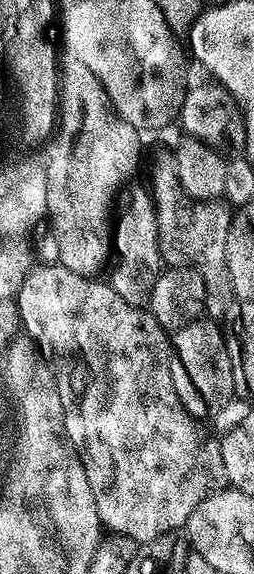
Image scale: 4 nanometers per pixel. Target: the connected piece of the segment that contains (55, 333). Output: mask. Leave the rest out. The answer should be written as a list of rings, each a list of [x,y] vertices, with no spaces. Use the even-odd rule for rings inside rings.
[[[40,264],[36,265],[34,268],[27,272],[26,278],[21,284],[17,293],[19,320],[22,329],[29,337],[35,339],[40,347],[46,348],[46,346],[48,346],[48,348],[51,350],[63,350],[65,357],[80,358],[80,360],[83,361],[85,365],[87,365],[87,379],[85,379],[83,382],[83,399],[80,400],[79,407],[77,407],[76,410],[73,410],[73,408],[67,408],[65,410],[65,432],[68,433],[68,438],[72,442],[72,446],[76,450],[77,456],[80,457],[81,464],[84,465],[85,475],[88,476],[89,485],[93,490],[93,497],[97,504],[97,516],[102,522],[102,525],[106,527],[106,529],[112,534],[129,536],[132,538],[132,540],[134,540],[134,542],[146,544],[148,542],[152,542],[153,540],[157,540],[166,534],[174,534],[176,532],[182,531],[184,527],[186,527],[189,516],[193,516],[193,511],[197,508],[197,504],[201,504],[201,500],[205,500],[209,496],[213,496],[216,494],[216,492],[218,492],[218,490],[224,489],[224,487],[228,485],[227,477],[225,476],[225,460],[221,460],[221,448],[219,447],[220,439],[216,437],[216,435],[212,433],[208,427],[207,431],[206,428],[203,427],[206,425],[204,425],[200,419],[194,418],[194,416],[188,412],[188,410],[185,408],[185,404],[181,404],[181,396],[177,396],[177,388],[173,388],[173,372],[171,371],[171,339],[169,337],[168,331],[164,330],[161,324],[157,324],[157,320],[152,316],[150,309],[141,306],[134,306],[133,304],[125,304],[125,300],[121,300],[121,296],[117,296],[117,292],[113,292],[110,281],[95,281],[99,280],[94,280],[92,277],[82,278],[80,274],[69,272],[69,268],[65,268],[64,266],[60,266],[58,264],[52,264],[52,266],[40,266]]]

